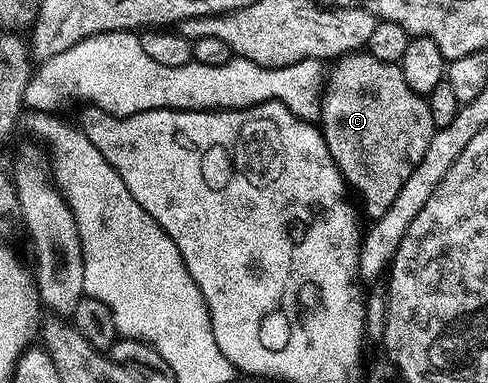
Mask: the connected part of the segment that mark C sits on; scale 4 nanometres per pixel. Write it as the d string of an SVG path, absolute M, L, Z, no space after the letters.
M367 50L347 52L329 65L318 120L328 154L332 154L347 189L358 192L370 218L392 206L436 131L426 96L408 86L401 63L382 62Z

